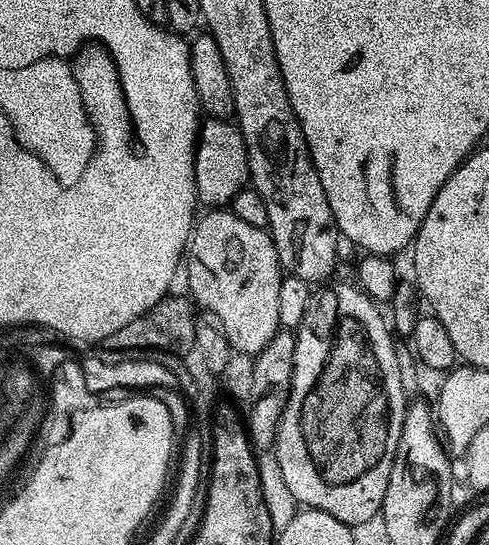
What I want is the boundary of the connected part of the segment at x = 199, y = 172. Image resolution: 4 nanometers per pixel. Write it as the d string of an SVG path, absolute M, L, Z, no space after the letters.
M209 117L201 125L194 160L194 184L199 205L204 208L227 207L249 185L248 149L235 121Z

